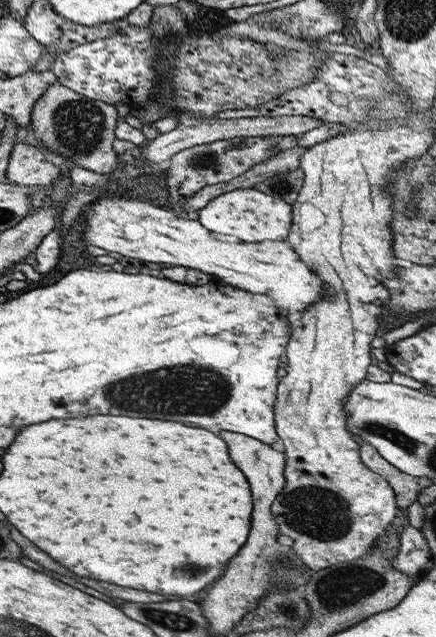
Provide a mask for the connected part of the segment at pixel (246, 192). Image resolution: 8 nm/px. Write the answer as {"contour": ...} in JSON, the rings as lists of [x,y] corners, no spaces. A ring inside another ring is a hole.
{"contour":[[[238,188],[220,194],[197,210],[197,221],[207,230],[218,234],[238,236],[244,242],[284,240],[292,226],[291,205],[272,198],[255,188]]]}

